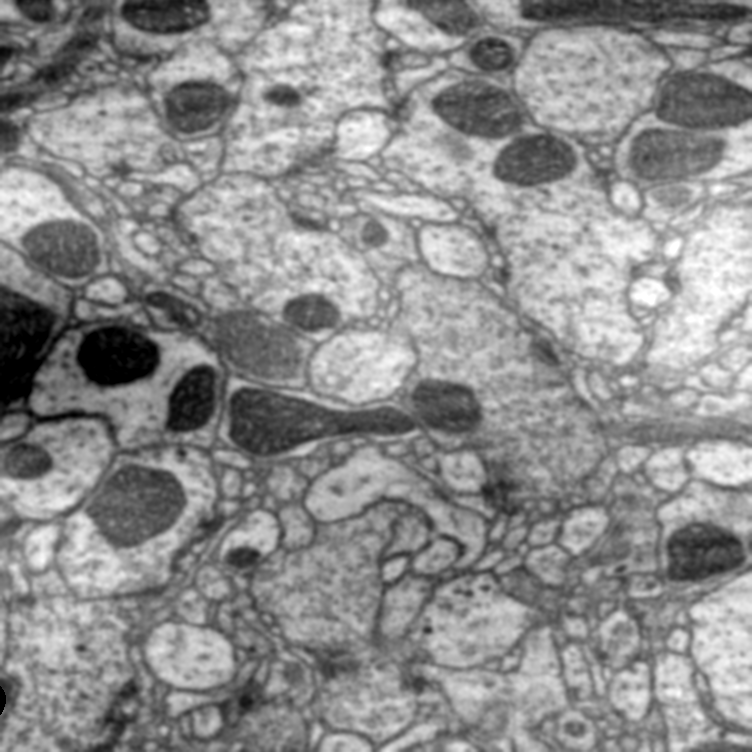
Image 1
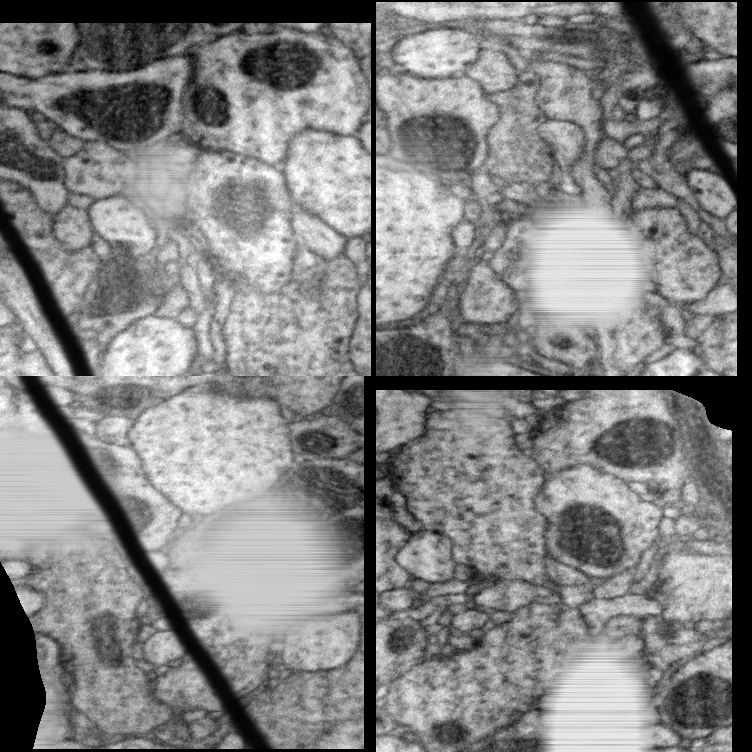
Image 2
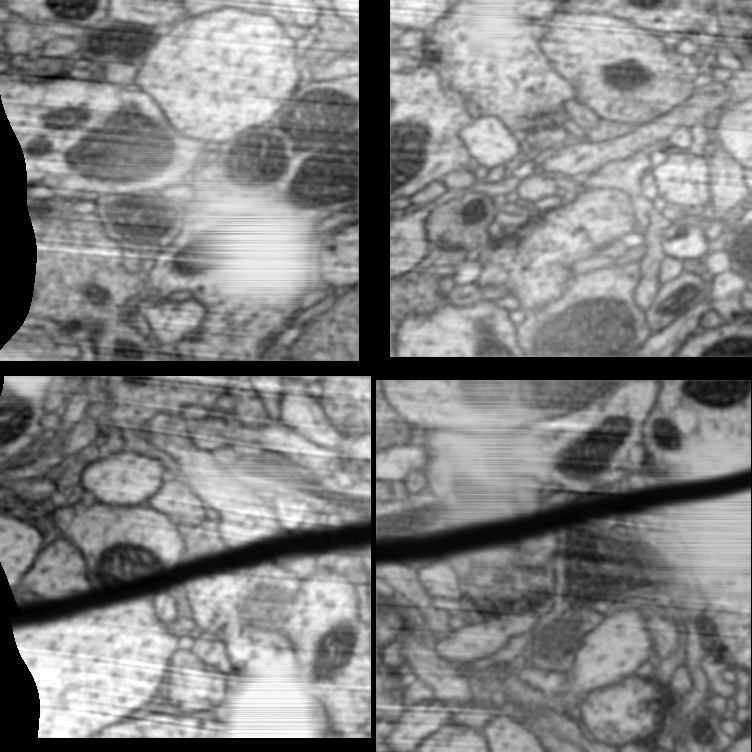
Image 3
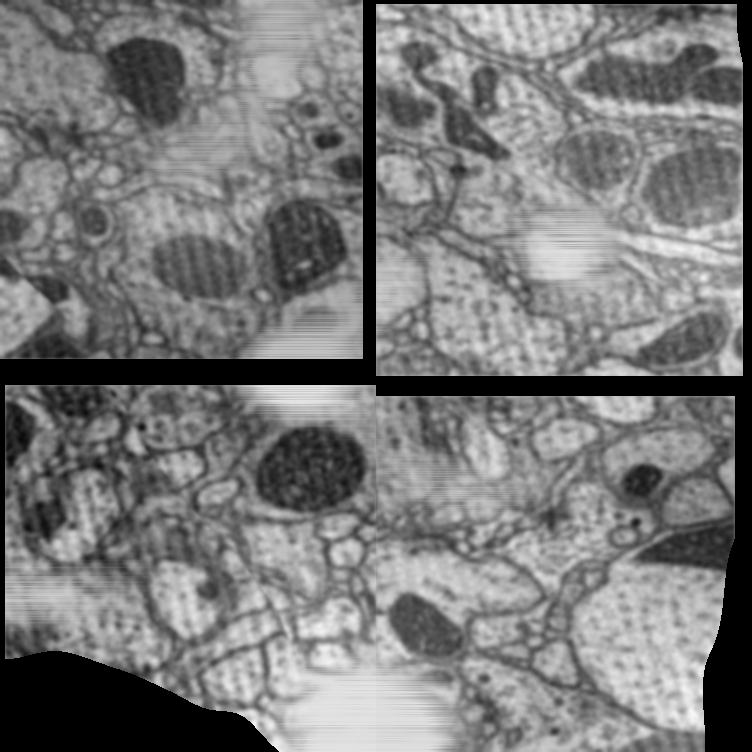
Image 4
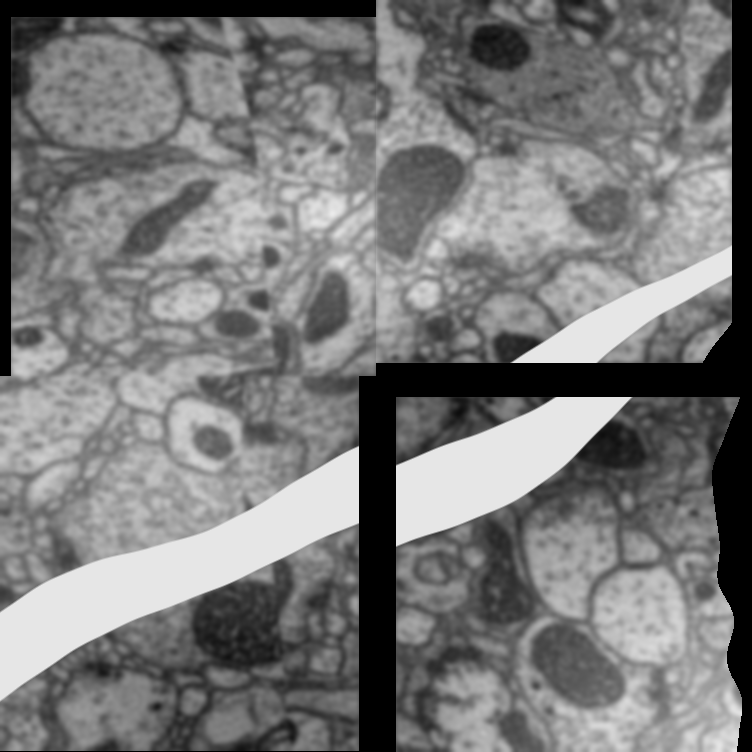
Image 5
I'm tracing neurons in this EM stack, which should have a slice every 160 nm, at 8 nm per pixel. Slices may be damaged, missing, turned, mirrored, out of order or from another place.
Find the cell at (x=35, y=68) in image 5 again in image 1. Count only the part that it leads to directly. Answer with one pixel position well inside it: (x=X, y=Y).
(x=587, y=81)

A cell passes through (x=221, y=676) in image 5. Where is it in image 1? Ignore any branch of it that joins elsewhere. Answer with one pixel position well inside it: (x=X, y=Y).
(x=438, y=555)

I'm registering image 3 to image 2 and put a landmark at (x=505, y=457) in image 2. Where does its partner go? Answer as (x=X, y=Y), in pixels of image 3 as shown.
(x=540, y=26)

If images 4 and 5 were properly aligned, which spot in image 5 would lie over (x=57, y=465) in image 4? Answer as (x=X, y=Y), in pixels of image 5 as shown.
(x=503, y=674)

